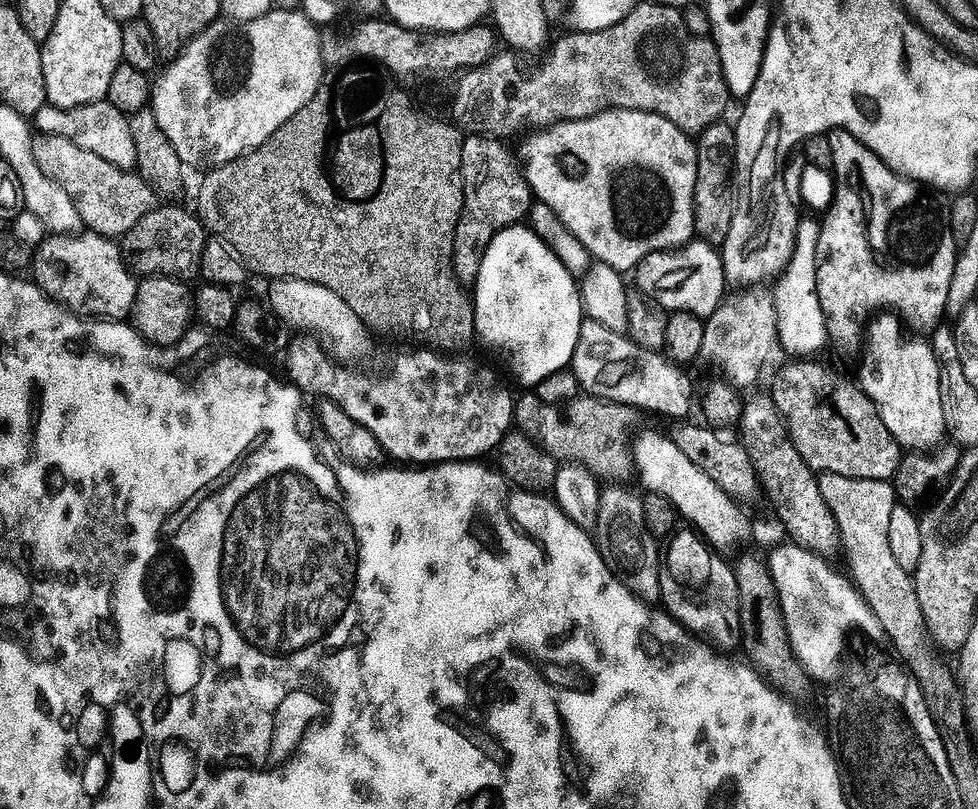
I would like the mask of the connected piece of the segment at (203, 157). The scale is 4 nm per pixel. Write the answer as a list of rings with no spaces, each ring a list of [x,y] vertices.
[[[273,10],[256,21],[247,21],[244,24],[235,22],[214,23],[205,32],[199,32],[198,35],[191,37],[183,45],[183,48],[185,47],[184,53],[165,70],[164,77],[160,81],[158,79],[155,81],[150,111],[154,114],[154,118],[158,118],[158,126],[162,130],[162,134],[166,134],[169,145],[174,146],[178,158],[189,169],[204,168],[203,170],[211,170],[220,168],[223,164],[236,164],[249,152],[255,152],[265,142],[272,140],[274,134],[278,134],[278,130],[282,130],[282,126],[286,126],[286,122],[290,122],[290,118],[294,118],[294,114],[298,110],[302,110],[308,105],[310,94],[321,91],[320,79],[323,78],[324,72],[326,73],[326,65],[323,54],[320,53],[320,43],[321,33],[318,31],[317,25],[309,22],[307,16],[300,10]]]

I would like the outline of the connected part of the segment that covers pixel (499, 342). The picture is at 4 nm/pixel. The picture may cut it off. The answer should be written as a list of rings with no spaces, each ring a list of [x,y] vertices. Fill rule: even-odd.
[[[531,227],[503,228],[484,251],[480,276],[474,285],[476,330],[479,339],[504,352],[512,363],[512,372],[524,384],[539,386],[551,376],[563,373],[571,365],[579,344],[579,331],[586,319],[584,301],[580,299],[578,280],[567,266],[552,253]]]

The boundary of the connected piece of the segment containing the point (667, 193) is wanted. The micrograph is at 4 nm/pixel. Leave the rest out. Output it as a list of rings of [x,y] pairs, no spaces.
[[[613,110],[585,120],[563,120],[537,132],[540,132],[537,136],[525,138],[520,156],[518,152],[524,178],[532,187],[533,197],[558,214],[574,238],[586,246],[593,261],[628,274],[648,255],[683,248],[696,236],[696,179],[700,158],[693,137],[674,126],[674,122],[649,112]]]

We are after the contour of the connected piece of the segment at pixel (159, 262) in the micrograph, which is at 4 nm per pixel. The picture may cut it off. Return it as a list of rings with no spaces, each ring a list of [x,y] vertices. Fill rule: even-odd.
[[[163,206],[157,207],[150,215],[148,215],[146,218],[142,220],[142,222],[138,222],[138,226],[134,229],[134,231],[128,233],[126,237],[126,244],[127,247],[130,249],[132,247],[132,252],[134,255],[136,255],[136,260],[138,263],[140,263],[139,271],[144,274],[151,274],[153,277],[156,278],[171,278],[175,281],[185,281],[185,282],[192,282],[193,279],[199,277],[201,275],[201,268],[203,266],[203,254],[204,254],[204,248],[208,244],[208,239],[210,237],[210,233],[207,228],[204,226],[204,221],[200,219],[199,215],[193,214],[192,216],[190,213],[187,212],[184,208],[163,208]]]

